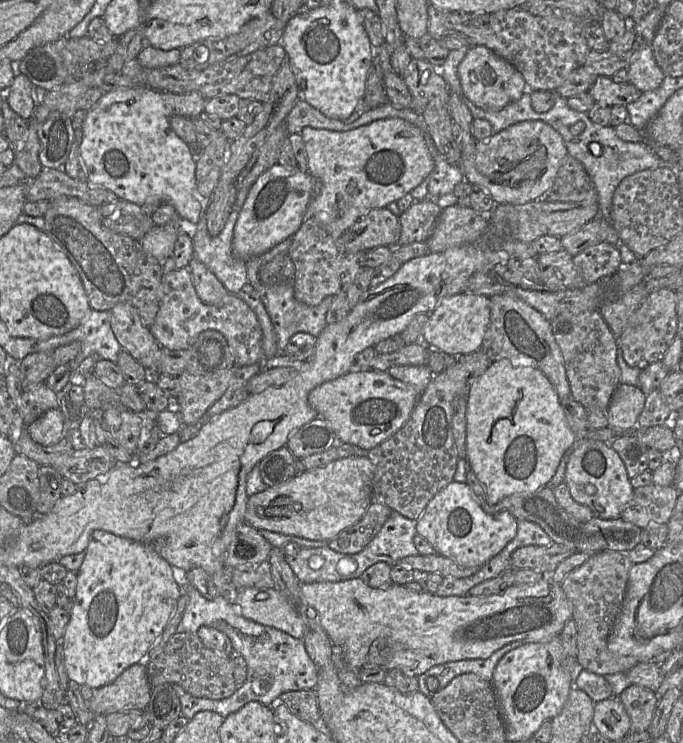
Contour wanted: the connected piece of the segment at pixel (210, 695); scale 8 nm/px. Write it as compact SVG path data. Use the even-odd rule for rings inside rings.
M176 632L163 650L147 666L151 688L161 684L178 684L197 698L221 700L230 697L239 687L234 679L232 656L219 655L204 646L196 633Z

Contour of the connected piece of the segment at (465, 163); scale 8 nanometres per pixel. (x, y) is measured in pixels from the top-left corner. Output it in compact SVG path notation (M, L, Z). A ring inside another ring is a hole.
M526 120L513 124L499 133L476 142L475 155L465 158L461 153L460 169L464 179L483 188L497 204L524 204L540 200L554 184L558 170L568 155L561 134L541 120Z

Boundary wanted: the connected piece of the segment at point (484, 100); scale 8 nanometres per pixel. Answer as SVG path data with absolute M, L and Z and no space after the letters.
M473 46L468 49L458 67L458 75L463 95L476 106L498 111L509 103L519 100L527 90L521 73L508 61L485 46Z

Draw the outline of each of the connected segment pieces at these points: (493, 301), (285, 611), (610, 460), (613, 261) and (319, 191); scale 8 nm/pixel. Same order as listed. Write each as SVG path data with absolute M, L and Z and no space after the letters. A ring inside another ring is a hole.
M493 295L490 300L490 322L481 350L491 362L509 359L514 366L531 366L539 369L552 383L563 399L573 398L568 382L564 359L552 332L550 321L540 312L516 296Z
M274 587L238 590L234 595L233 604L245 618L303 640L305 623L301 615Z
M597 440L579 441L573 446L566 466L565 481L572 498L579 504L591 509L594 516L601 519L618 519L623 510L632 501L634 488L630 482L625 463L619 454L608 444Z
M608 242L592 245L573 257L574 265L589 285L614 275L622 265L618 246Z
M386 118L373 121L367 125L346 131L333 131L304 127L300 132L307 153L309 174L315 179L315 193L308 205L308 216L313 216L334 239L339 239L360 217L377 208L384 208L391 202L397 202L402 196L410 193L421 182L428 178L435 164L428 146L425 133L416 125L401 118Z

